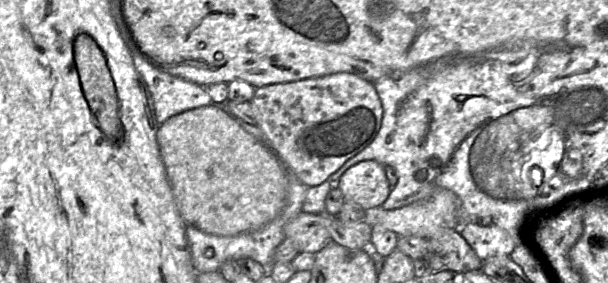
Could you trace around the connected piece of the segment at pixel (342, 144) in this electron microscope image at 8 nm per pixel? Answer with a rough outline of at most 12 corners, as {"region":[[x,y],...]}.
{"region":[[374,84],[255,89],[264,142],[307,187],[376,137]]}

